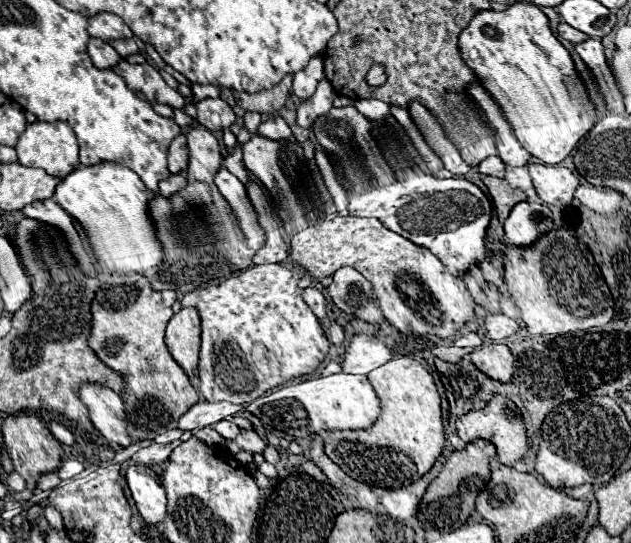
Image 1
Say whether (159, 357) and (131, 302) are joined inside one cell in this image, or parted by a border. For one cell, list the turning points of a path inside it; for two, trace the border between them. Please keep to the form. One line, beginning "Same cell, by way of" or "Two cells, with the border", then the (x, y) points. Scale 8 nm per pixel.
Same cell, by way of (151, 336)

